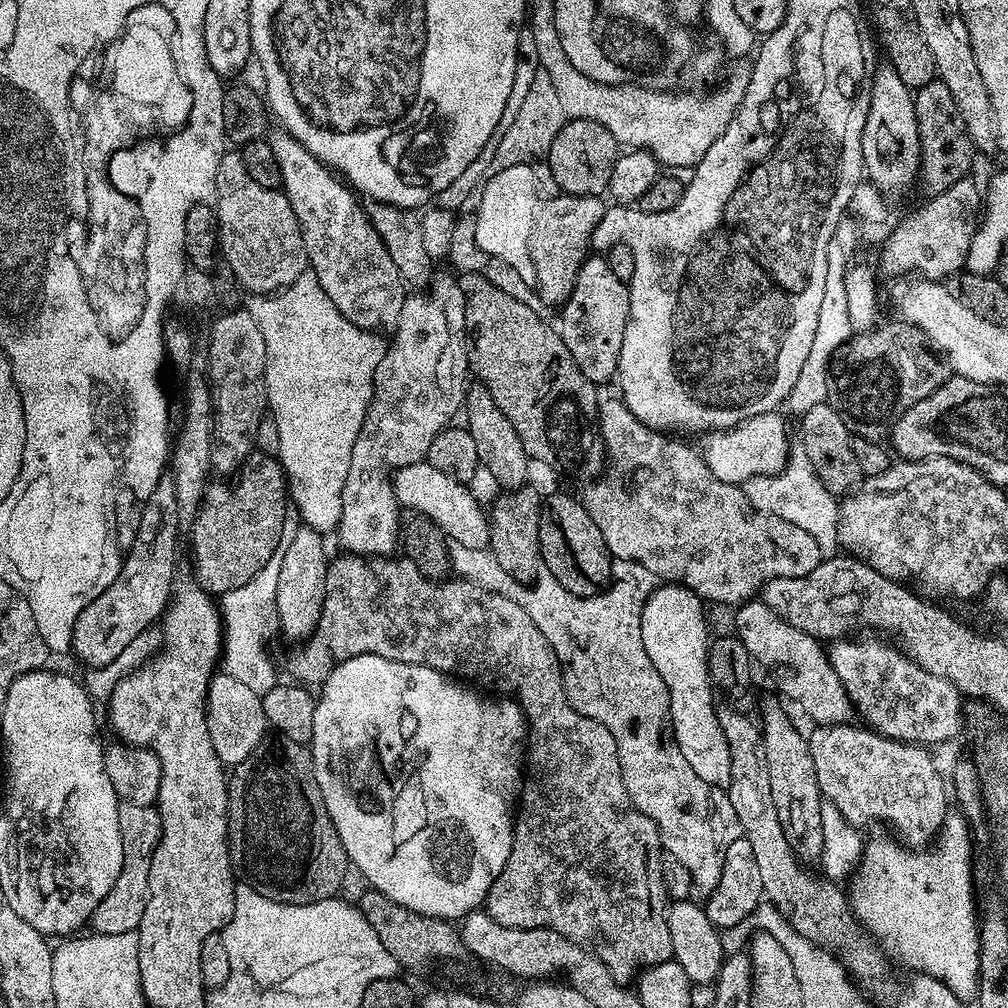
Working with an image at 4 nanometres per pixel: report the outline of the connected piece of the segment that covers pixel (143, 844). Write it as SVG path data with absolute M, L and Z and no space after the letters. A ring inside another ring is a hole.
M121 803L118 810L118 830L122 834L122 874L114 882L110 894L98 902L90 921L98 935L130 934L139 929L142 914L148 901L148 883L150 882L150 862L162 834L160 814L153 806L134 806Z

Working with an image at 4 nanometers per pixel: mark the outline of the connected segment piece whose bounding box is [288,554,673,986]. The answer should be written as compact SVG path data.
M355 554L333 555L328 561L328 573L326 574L326 598L322 606L322 614L318 618L318 626L312 631L311 636L303 641L302 646L288 660L288 668L292 671L291 679L304 686L319 686L324 679L331 674L336 665L346 662L346 658L354 658L362 654L374 654L378 658L390 658L394 662L406 662L414 666L426 666L445 674L451 674L464 682L475 682L477 685L489 684L492 688L504 692L505 697L515 698L524 711L524 722L526 725L526 755L522 760L522 787L518 797L518 807L514 812L514 823L512 825L512 853L506 858L506 866L502 866L502 874L494 878L494 886L490 886L486 897L486 911L498 926L507 928L553 928L562 938L570 938L578 946L586 951L592 952L610 970L616 981L625 986L633 983L634 977L641 970L654 967L658 963L664 963L673 959L672 942L670 929L667 926L667 914L670 905L670 897L664 887L662 866L662 845L660 835L650 818L642 814L634 806L629 798L628 791L622 778L622 766L618 762L618 746L614 742L614 734L606 730L594 718L586 718L568 700L564 689L564 679L560 673L560 663L550 646L550 642L534 626L530 614L518 606L510 598L502 594L494 594L486 590L480 584L466 582L459 578L428 579L418 570L414 562L399 558L386 556L358 556Z

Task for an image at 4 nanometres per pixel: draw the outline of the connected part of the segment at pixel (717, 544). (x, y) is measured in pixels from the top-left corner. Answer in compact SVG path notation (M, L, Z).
M613 398L613 400L601 399L599 401L598 431L604 445L606 471L602 478L585 487L588 489L585 490L584 496L582 495L582 503L584 509L590 514L590 518L594 518L594 526L598 526L598 530L602 530L602 538L606 538L608 553L617 561L633 560L636 563L633 565L639 566L643 571L651 574L653 578L659 578L661 581L673 584L684 584L690 590L694 590L694 594L698 594L700 599L705 602L713 600L716 604L732 604L732 606L739 606L752 600L763 589L764 585L769 584L774 578L805 576L810 574L810 570L814 570L814 566L820 564L822 557L818 542L814 542L814 538L810 534L806 534L806 530L794 526L794 522L786 522L786 518L778 518L774 514L766 514L765 512L756 512L754 506L750 506L741 485L722 482L718 478L714 478L714 474L706 466L703 455L697 449L695 452L690 445L683 444L680 440L671 440L673 438L671 435L647 428L642 422L638 422L638 418L634 418L634 414L630 414L630 410L624 405L623 400Z

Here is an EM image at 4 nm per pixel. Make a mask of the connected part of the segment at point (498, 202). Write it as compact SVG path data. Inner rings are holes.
M508 164L499 169L492 178L492 189L483 189L483 202L475 220L475 247L504 262L522 276L524 283L532 286L536 283L537 272L529 256L528 246L536 208L534 204L518 203L522 197L534 192L534 168L529 164Z

